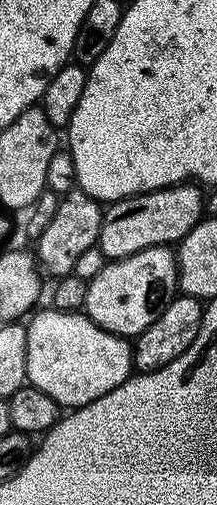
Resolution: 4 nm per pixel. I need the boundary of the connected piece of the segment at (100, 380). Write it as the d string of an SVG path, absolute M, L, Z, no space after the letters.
M54 308L40 309L30 315L26 323L27 331L27 382L32 386L41 388L61 408L78 408L89 404L93 400L101 400L105 392L113 392L130 378L133 373L133 346L126 337L118 334L110 334L108 330L103 330L95 321L88 318L86 313L61 312Z

